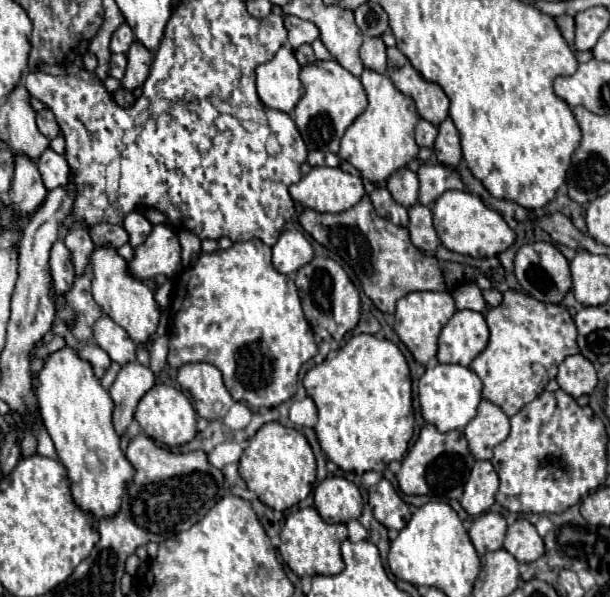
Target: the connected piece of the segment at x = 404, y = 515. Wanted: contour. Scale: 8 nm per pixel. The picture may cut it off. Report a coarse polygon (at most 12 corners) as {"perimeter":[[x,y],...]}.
{"perimeter":[[385,478],[369,488],[373,516],[403,530],[409,506]]}

